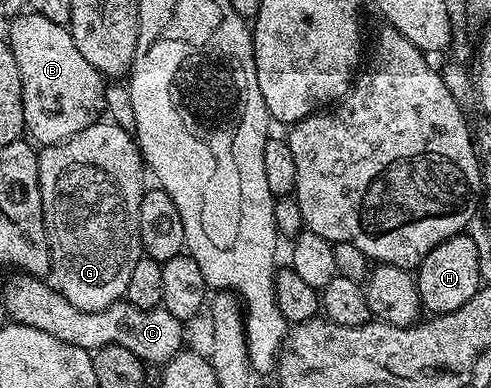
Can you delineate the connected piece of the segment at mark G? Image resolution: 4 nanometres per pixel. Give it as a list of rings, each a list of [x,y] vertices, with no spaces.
[[[109,119],[99,120],[76,135],[72,135],[57,143],[47,144],[38,154],[38,174],[40,175],[40,203],[42,204],[42,214],[46,224],[48,247],[50,248],[49,276],[52,278],[54,288],[64,295],[64,299],[68,299],[68,303],[96,309],[103,309],[114,304],[115,301],[125,298],[128,279],[132,276],[132,267],[136,267],[136,263],[144,256],[138,216],[140,215],[140,199],[148,188],[148,182],[145,181],[148,173],[144,168],[142,153],[138,150],[137,140],[135,140],[130,131],[114,124],[113,121]]]

